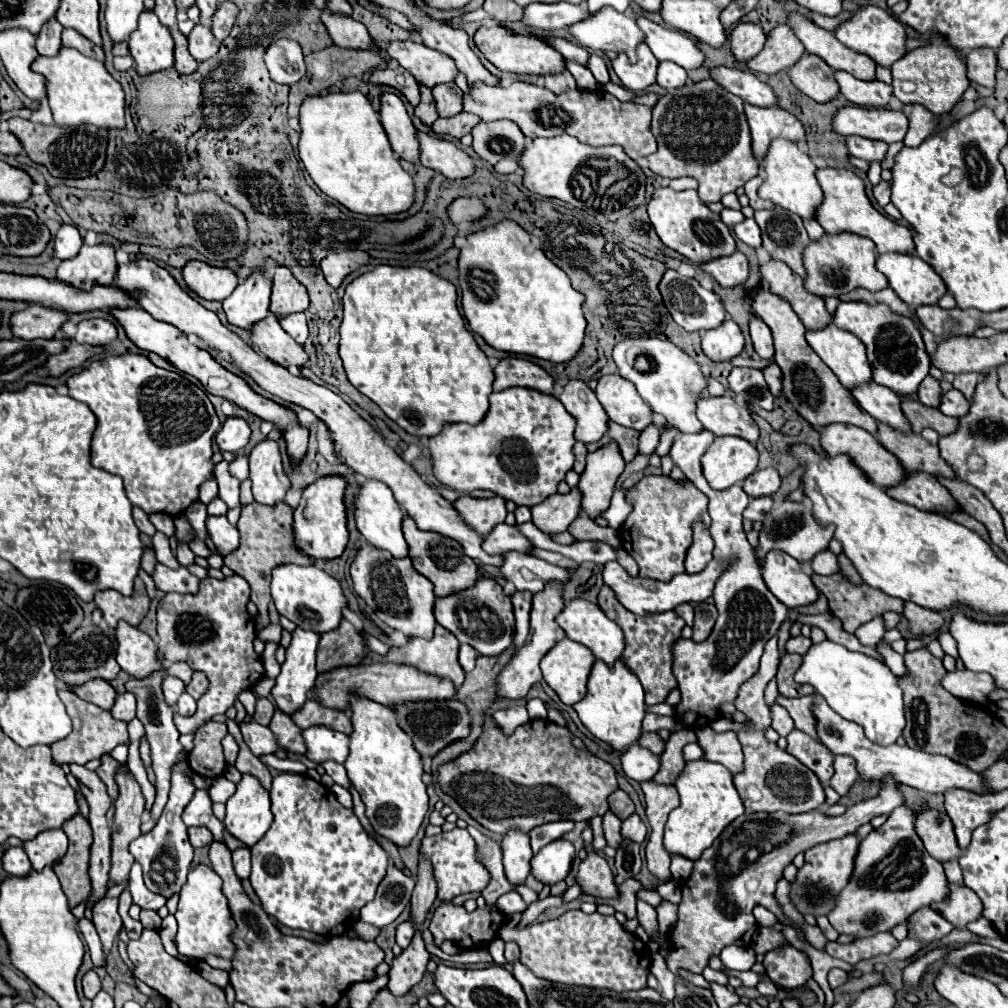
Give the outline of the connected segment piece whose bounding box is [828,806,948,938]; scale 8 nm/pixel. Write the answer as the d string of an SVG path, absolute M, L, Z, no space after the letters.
M898 806L880 828L860 840L854 872L828 912L828 920L840 934L866 938L878 932L890 932L896 924L906 924L910 914L944 900L946 892L948 880L942 864L926 852L922 840L914 834L914 812Z

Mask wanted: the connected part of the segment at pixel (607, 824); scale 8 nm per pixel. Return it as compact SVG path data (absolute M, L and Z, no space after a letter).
M606 812L602 816L602 830L604 830L604 838L608 842L608 846L618 848L622 836L620 836L620 826L622 822L618 820L618 816L614 816L614 812Z

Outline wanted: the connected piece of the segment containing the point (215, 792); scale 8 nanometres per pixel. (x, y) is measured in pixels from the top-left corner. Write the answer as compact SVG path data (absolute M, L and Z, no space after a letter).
M224 776L216 778L212 782L212 786L210 786L210 798L214 802L226 802L234 792L236 792L236 784L230 782L230 780L226 780Z

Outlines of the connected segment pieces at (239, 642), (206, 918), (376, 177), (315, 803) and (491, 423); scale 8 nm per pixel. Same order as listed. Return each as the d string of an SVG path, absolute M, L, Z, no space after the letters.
M236 574L226 580L214 580L214 578L202 580L196 596L166 594L160 600L158 604L158 650L162 658L166 658L168 662L186 662L192 670L204 672L208 678L208 690L198 700L196 714L190 718L174 716L174 724L180 734L196 732L196 728L200 728L200 724L208 722L212 716L224 714L230 706L234 706L242 690L250 690L266 674L264 662L254 652L254 646L252 646L254 636L256 636L256 626L254 626L254 618L246 610L248 600L250 600L250 586L246 584L246 580L242 580Z
M196 866L188 872L188 880L182 886L180 902L176 910L178 934L176 944L182 956L194 956L204 960L208 954L218 954L222 958L234 956L234 946L230 944L230 932L234 932L234 920L230 920L230 910L226 898L222 896L222 880L210 866Z
M360 92L322 94L300 106L302 136L298 156L314 184L350 212L366 216L390 216L406 212L416 196L414 182L394 156L378 112Z
M292 772L278 774L272 782L270 800L274 822L264 838L250 848L250 884L260 898L262 908L290 928L308 930L320 936L346 934L358 922L360 908L374 900L376 888L386 876L388 854L376 844L374 838L366 834L352 810L344 808L328 788L308 776Z
M508 388L506 392L490 394L490 410L482 424L446 424L446 428L428 440L434 476L448 488L458 492L488 490L504 500L512 500L516 506L536 506L548 496L556 494L558 484L564 480L566 472L574 464L574 418L564 410L562 402L554 396L542 396L540 392L530 392L528 388Z

